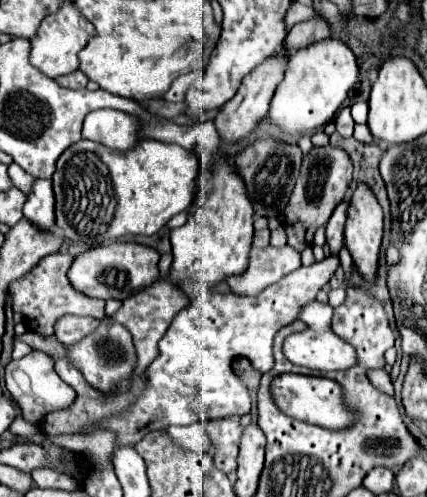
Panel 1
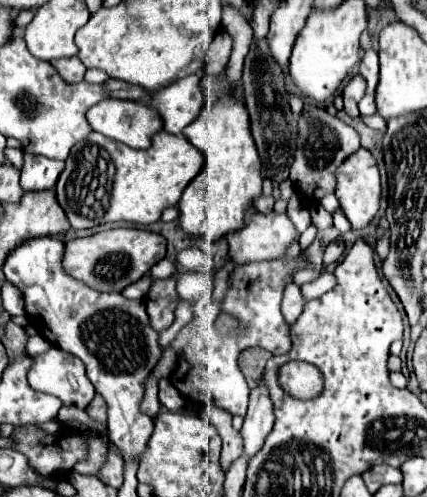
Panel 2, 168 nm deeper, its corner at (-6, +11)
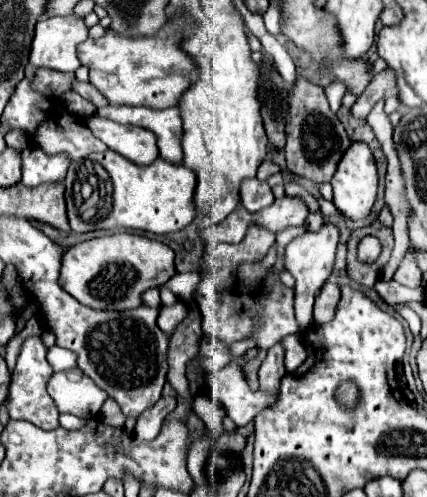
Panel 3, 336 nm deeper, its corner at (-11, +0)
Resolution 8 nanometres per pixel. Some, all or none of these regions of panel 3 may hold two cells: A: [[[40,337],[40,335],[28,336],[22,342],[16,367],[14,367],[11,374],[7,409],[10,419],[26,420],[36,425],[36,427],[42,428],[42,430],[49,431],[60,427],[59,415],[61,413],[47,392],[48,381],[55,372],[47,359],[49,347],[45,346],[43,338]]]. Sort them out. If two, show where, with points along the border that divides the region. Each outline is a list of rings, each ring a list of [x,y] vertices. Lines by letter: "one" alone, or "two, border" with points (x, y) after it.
A: one

